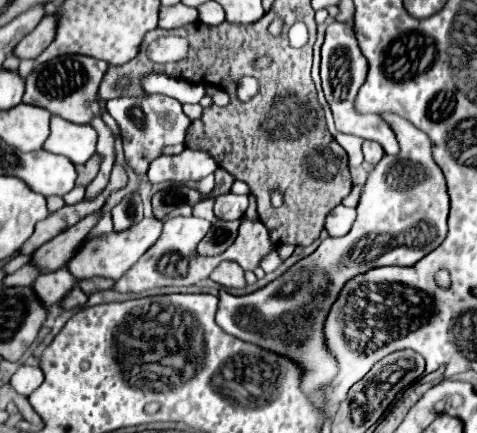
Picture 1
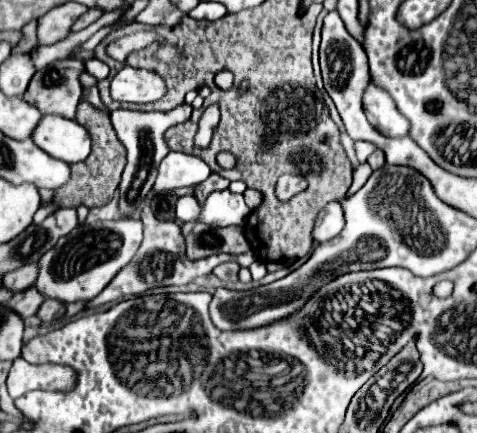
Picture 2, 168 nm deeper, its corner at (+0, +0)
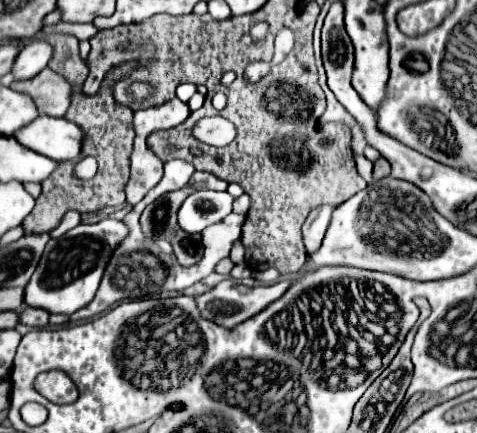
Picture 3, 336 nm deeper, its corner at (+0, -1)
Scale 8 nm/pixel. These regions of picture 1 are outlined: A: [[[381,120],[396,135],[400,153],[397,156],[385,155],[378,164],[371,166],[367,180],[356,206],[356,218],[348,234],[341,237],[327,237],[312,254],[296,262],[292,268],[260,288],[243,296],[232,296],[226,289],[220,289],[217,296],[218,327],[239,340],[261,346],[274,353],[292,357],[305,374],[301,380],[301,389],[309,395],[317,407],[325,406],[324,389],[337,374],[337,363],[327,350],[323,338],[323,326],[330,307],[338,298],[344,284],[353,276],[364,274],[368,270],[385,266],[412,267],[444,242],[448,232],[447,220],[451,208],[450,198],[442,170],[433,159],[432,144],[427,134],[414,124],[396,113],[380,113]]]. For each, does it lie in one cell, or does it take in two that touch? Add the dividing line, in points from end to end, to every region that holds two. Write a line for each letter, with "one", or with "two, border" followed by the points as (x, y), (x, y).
A: one

